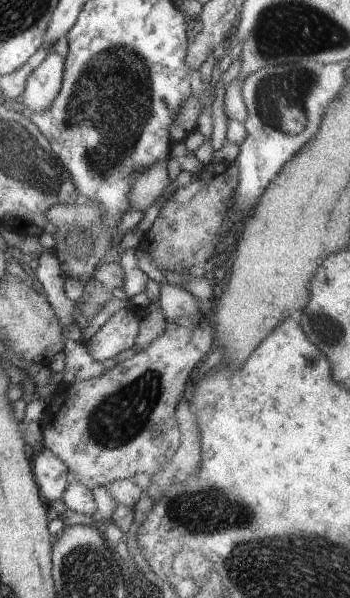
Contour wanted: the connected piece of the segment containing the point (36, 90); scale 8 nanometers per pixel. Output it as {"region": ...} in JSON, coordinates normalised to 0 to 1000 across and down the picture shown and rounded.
{"region":[[[151,85],[80,127],[54,166],[80,187],[129,187],[149,176],[174,147],[183,110],[186,95]]]}

